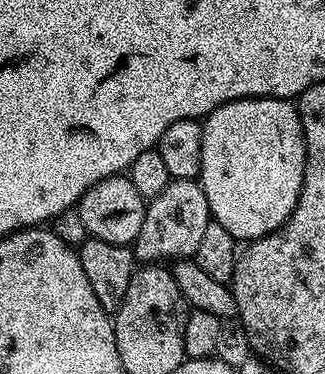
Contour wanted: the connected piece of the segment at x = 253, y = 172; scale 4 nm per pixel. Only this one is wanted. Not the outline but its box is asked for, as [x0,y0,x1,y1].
[200,98,306,242]

